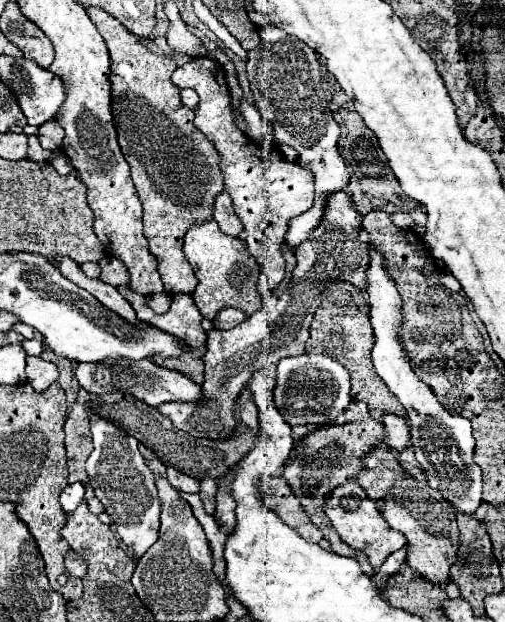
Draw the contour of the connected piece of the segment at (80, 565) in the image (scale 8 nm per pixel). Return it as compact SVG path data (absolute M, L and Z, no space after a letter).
M69 551L67 557L65 557L65 565L67 565L67 571L73 575L73 577L85 577L85 561L83 561L83 555L77 553L77 551Z

